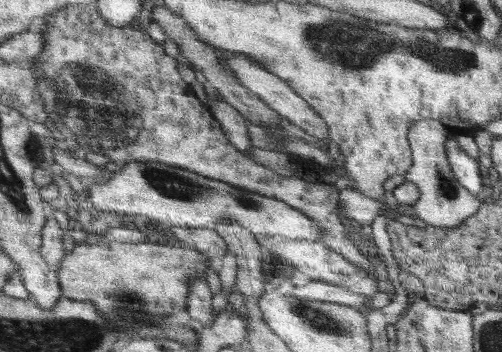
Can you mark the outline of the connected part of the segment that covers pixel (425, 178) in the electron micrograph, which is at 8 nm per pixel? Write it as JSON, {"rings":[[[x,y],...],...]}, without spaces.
{"rings":[[[426,119],[418,121],[409,130],[409,145],[412,150],[413,164],[408,172],[404,173],[406,181],[413,182],[419,190],[419,199],[413,204],[412,214],[421,218],[427,225],[454,229],[476,214],[480,208],[480,200],[474,198],[465,186],[457,181],[449,165],[446,155],[446,128],[445,123],[439,120]]]}

